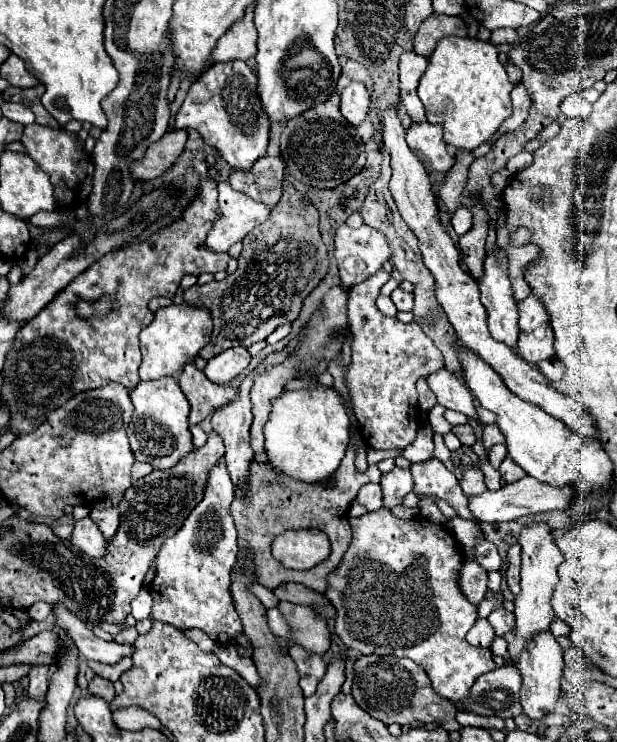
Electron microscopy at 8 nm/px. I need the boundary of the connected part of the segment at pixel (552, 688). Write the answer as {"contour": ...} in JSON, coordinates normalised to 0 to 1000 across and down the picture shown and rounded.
{"contour":[[[891,852],[872,854],[872,860],[865,860],[862,865],[856,865],[856,871],[849,871],[849,881],[843,881],[843,892],[836,895],[836,900],[846,908],[846,930],[843,930],[843,949],[849,954],[849,962],[859,970],[872,970],[878,973],[885,968],[885,962],[898,960],[911,930],[908,930],[908,916],[911,916],[911,900],[914,900],[914,889],[911,889],[911,873],[904,871],[901,860]]]}

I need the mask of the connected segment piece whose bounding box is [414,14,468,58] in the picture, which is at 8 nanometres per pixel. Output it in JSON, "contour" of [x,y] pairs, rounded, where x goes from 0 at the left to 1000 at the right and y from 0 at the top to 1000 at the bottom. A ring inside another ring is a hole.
{"contour":[[[700,19],[694,22],[681,40],[671,49],[671,70],[694,78],[707,65],[707,57],[720,49],[746,49],[752,51],[759,38],[746,22],[723,22],[723,19]]]}

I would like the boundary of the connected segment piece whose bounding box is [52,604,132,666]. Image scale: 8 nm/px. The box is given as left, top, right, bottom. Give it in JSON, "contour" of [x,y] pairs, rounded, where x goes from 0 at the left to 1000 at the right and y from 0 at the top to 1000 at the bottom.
{"contour":[[[94,814],[84,822],[84,827],[91,833],[91,844],[104,846],[104,852],[110,857],[117,857],[117,863],[123,865],[130,884],[136,889],[185,898],[185,895],[191,895],[191,889],[198,884],[214,881],[214,871],[198,871],[191,865],[172,865],[165,860],[156,860],[149,854],[149,849],[143,849],[139,841],[133,836],[126,836],[120,827],[113,827],[100,814]]]}

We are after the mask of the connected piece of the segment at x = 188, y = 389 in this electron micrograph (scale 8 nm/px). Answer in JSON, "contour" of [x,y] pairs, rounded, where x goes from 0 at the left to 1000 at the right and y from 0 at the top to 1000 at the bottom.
{"contour":[[[311,488],[295,496],[288,515],[308,542],[308,571],[324,571],[334,561],[340,561],[340,553],[370,544],[370,539],[382,534],[382,523],[340,515]]]}

